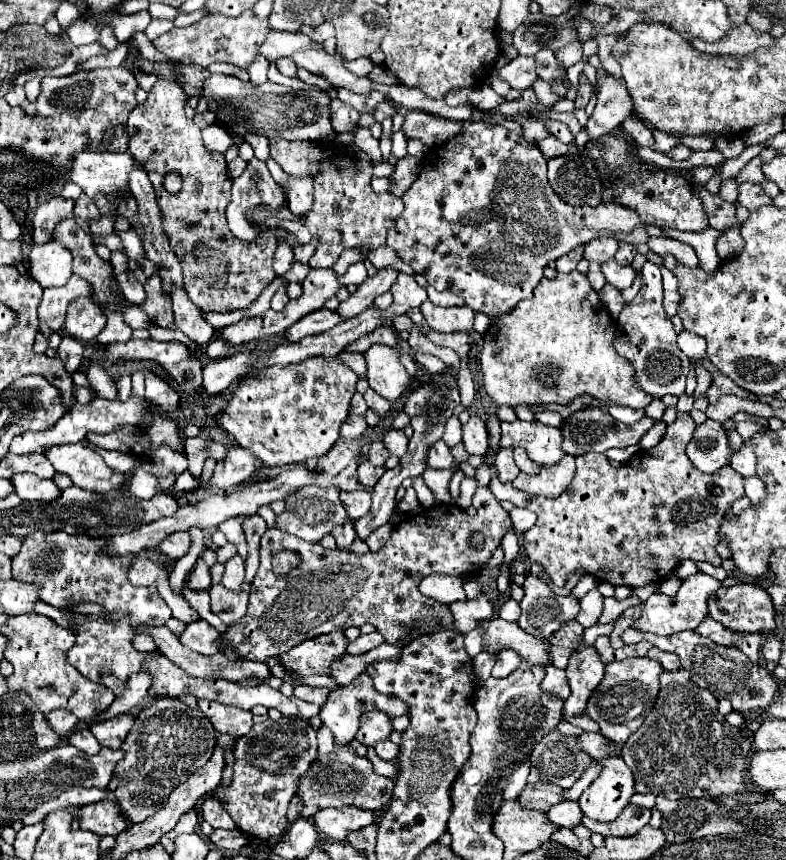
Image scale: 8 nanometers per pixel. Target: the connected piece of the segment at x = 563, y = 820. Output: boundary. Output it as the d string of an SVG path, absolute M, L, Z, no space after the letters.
M558 802L546 812L546 816L548 816L548 820L552 820L558 826L574 828L582 820L582 810L580 810L578 802Z

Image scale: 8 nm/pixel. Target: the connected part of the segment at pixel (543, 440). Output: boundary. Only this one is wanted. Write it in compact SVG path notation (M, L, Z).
M502 422L502 438L500 446L522 446L530 460L538 462L540 466L556 464L560 458L564 458L564 452L560 450L562 434L558 428L544 426L540 422Z

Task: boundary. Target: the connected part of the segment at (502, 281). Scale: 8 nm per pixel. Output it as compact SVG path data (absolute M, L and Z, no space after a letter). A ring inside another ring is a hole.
M464 122L462 130L450 138L446 144L442 146L434 146L434 154L430 150L430 154L426 156L424 164L422 164L422 170L416 178L416 182L404 192L402 200L404 200L404 212L400 214L400 218L396 218L396 238L388 238L388 246L402 258L404 264L410 264L414 268L416 274L424 274L428 284L434 286L438 292L454 292L458 296L464 298L466 306L470 306L474 312L482 312L490 318L496 318L500 314L506 314L508 310L512 310L512 306L516 306L516 302L520 300L526 300L526 298L532 298L532 292L534 288L538 286L540 278L542 278L542 270L544 266L550 262L550 260L556 260L560 258L560 254L568 254L570 250L574 250L576 246L588 242L588 240L594 240L598 236L612 236L620 242L628 242L628 244L638 244L638 242L648 242L648 234L646 234L646 224L640 222L640 216L636 214L636 210L630 210L626 206L618 206L618 204L612 204L612 202L606 202L606 204L600 204L598 208L590 208L590 206L576 206L572 208L570 204L562 202L558 196L550 196L552 194L552 188L548 184L548 178L546 178L546 158L544 154L540 154L540 148L536 144L528 144L520 134L512 132L512 130L506 130L502 126L492 126L492 124L486 124L486 122ZM530 210L558 210L556 214L556 222L558 222L558 248L554 250L550 238L552 236L546 236L548 230L542 230L542 226L536 226L538 218L536 218L536 212L530 214Z

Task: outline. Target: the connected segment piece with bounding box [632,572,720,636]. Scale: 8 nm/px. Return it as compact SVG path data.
M692 574L688 576L678 594L674 598L668 598L660 592L654 592L644 604L642 604L642 616L638 620L634 620L632 628L634 630L640 630L640 632L652 632L652 634L658 634L658 636L672 636L672 634L678 634L678 632L684 632L684 630L694 630L702 620L704 616L708 614L706 610L706 604L708 604L708 598L720 588L720 582L708 574Z

